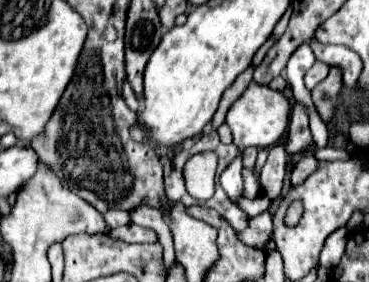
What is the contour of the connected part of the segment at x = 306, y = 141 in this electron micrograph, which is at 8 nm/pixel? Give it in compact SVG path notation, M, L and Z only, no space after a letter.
M295 104L291 110L291 124L289 124L289 140L287 140L287 152L297 154L299 150L313 144L311 132L309 132L309 118L305 114L303 104Z

